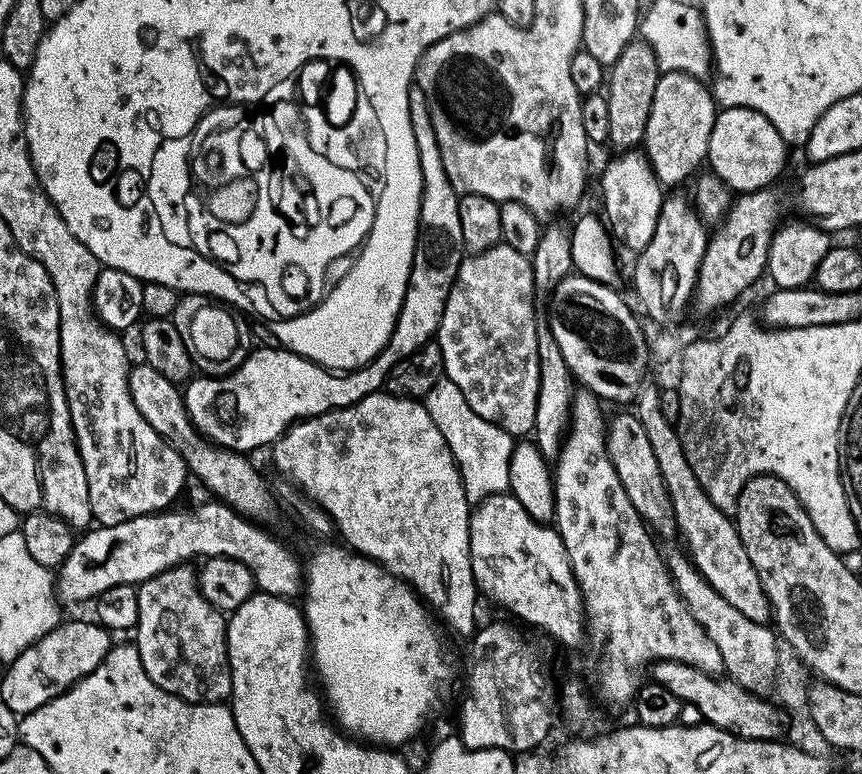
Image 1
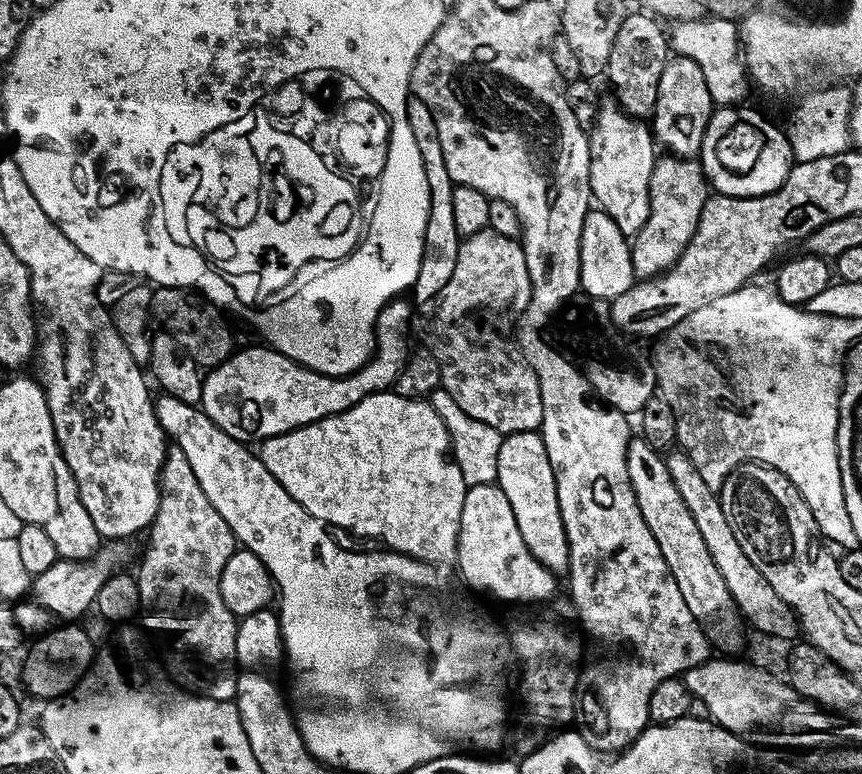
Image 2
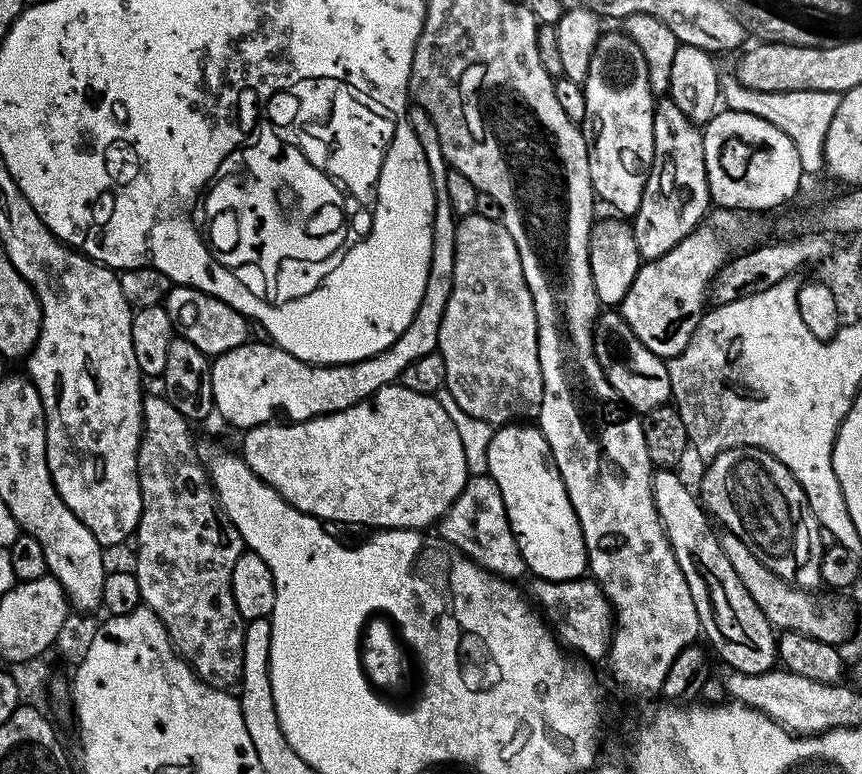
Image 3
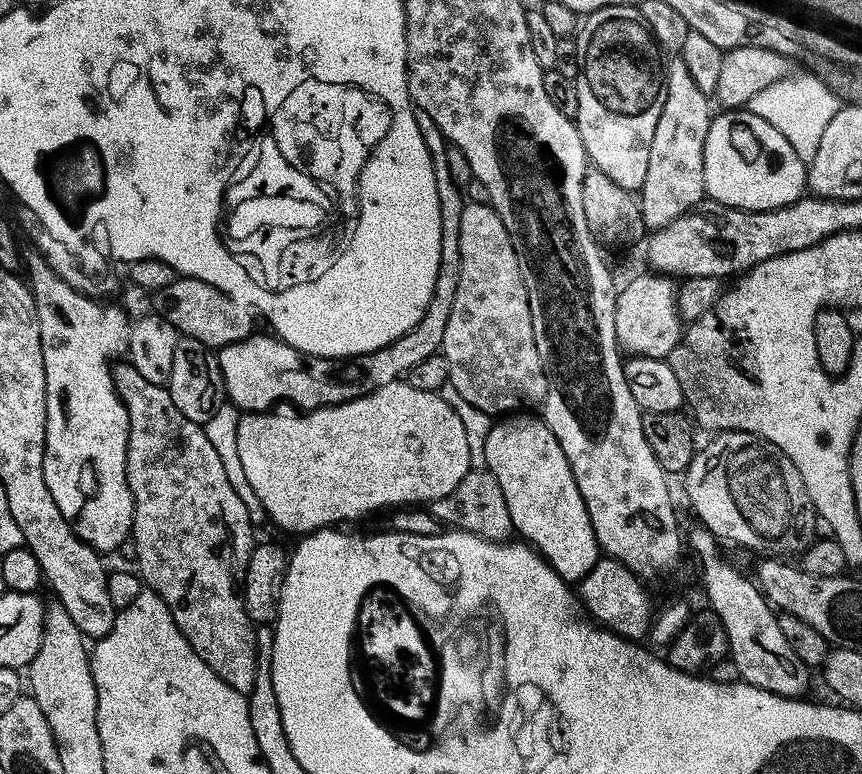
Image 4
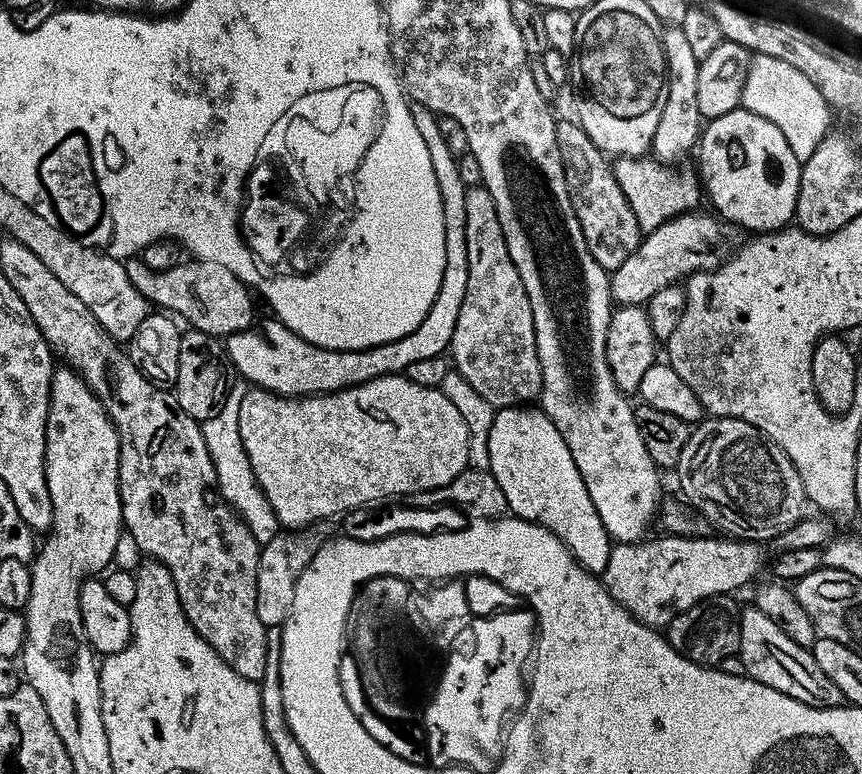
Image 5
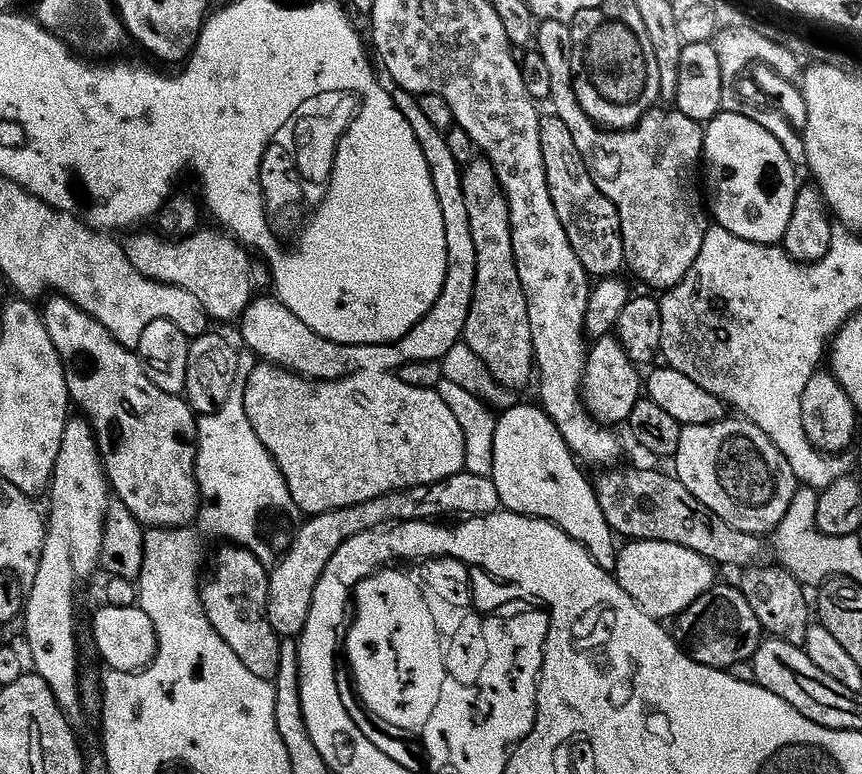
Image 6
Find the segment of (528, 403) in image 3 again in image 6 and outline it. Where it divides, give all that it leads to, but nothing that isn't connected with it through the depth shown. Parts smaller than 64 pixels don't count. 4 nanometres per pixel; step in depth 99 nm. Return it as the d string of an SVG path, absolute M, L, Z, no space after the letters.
M483 158L463 165L462 199L470 217L470 235L474 238L474 298L462 342L482 358L486 370L506 389L517 390L534 376L534 357L530 338L530 318L526 314L526 294L518 282L518 266L510 232L510 210L494 166Z

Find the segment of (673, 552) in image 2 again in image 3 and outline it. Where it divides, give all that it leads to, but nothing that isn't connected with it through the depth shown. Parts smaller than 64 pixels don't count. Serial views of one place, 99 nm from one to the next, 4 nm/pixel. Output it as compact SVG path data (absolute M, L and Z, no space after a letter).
M672 470L653 471L652 497L674 558L686 578L686 586L690 586L690 598L694 598L694 610L698 610L703 639L712 643L713 650L733 672L771 672L778 664L777 633L766 614L758 610L754 598L750 598L746 586L742 586L738 574L734 574L734 566L730 566L730 558L722 550L719 535L712 533L713 525L697 493L693 489L691 492L676 475Z

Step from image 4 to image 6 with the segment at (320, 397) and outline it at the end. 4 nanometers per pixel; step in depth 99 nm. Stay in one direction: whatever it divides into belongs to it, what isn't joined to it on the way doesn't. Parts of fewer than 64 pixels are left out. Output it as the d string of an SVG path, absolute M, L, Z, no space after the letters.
M398 87L391 89L392 101L398 110L402 110L402 118L410 122L414 130L414 138L418 138L418 146L422 146L422 154L426 158L426 166L430 170L430 178L434 186L434 194L438 198L438 206L442 210L442 226L446 234L446 274L442 282L442 290L438 298L430 306L428 313L423 316L415 326L406 334L402 334L397 340L390 342L378 342L377 344L343 344L334 342L330 338L322 338L298 314L294 314L275 295L253 295L252 301L244 307L244 312L238 318L240 324L240 336L250 351L264 362L281 364L291 372L297 372L299 376L308 376L312 380L337 380L343 376L349 376L355 372L391 372L395 373L406 362L415 360L443 360L446 350L450 346L461 343L466 326L466 314L470 314L470 298L474 298L474 238L470 235L470 217L466 214L466 201L462 199L462 178L460 177L462 165L456 161L454 154L450 154L450 146L446 146L444 133L440 132L428 119L422 115L416 96L411 92Z

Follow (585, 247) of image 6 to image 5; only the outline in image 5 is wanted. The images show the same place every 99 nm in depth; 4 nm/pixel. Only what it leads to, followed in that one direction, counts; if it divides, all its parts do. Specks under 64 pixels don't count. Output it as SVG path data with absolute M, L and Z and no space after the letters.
M563 118L556 121L556 137L564 163L566 186L570 194L570 202L574 206L574 214L578 218L578 226L582 226L582 238L594 254L594 262L611 274L634 250L638 250L642 233L638 226L638 218L634 218L634 210L630 210L630 202L626 202L626 194L622 194L622 186L612 173L612 164L606 159L594 142L582 130L575 119Z

